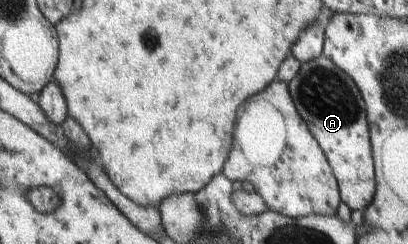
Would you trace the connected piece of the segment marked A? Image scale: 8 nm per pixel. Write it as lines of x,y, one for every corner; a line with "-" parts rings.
320,55
300,64
289,83
297,113
304,119
310,135
325,153
325,159
341,189
341,201
350,210
364,210
376,192
373,177
372,147
369,143
367,120
361,93
348,74

